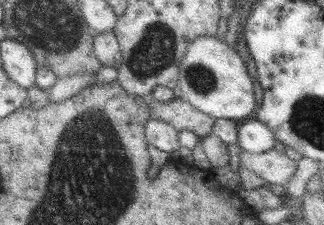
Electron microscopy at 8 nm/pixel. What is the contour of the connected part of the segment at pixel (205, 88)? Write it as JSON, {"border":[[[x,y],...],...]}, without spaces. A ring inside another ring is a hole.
{"border":[[[217,36],[197,37],[189,44],[178,64],[177,78],[179,98],[208,117],[214,120],[224,118],[238,123],[253,118],[257,106],[252,80],[248,76],[245,63],[236,49],[230,48]]]}

